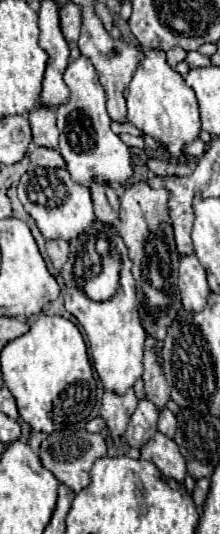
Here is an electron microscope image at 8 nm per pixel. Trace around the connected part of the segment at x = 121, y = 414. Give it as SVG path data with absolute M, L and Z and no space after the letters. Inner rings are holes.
M132 388L122 396L118 396L114 392L104 392L100 416L104 418L110 436L120 438L126 432L128 420L132 416L132 412L136 410L136 404L138 404L138 398Z

